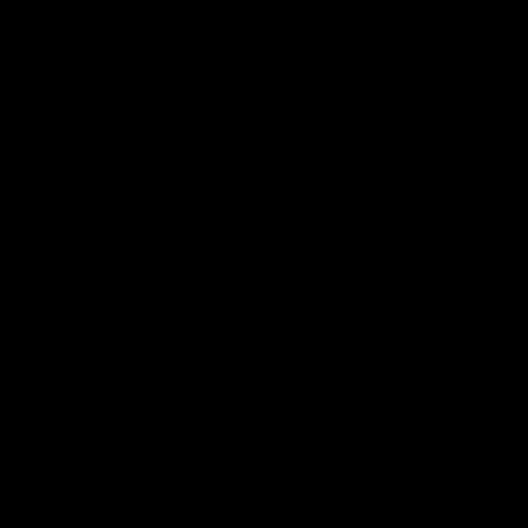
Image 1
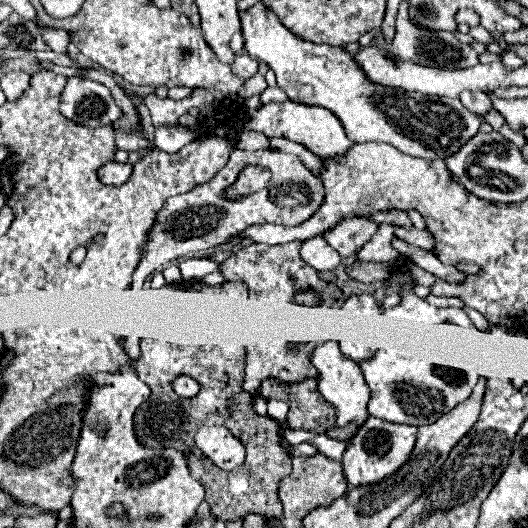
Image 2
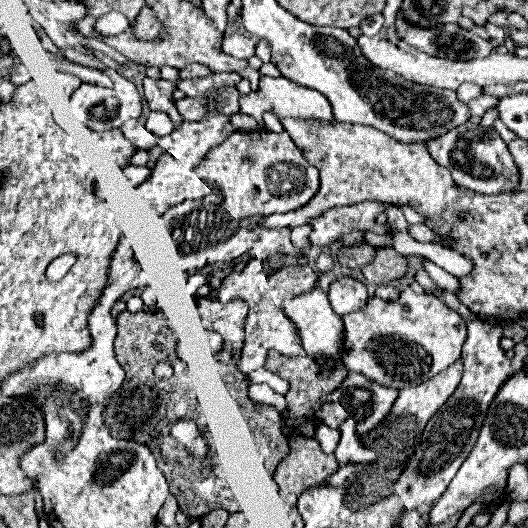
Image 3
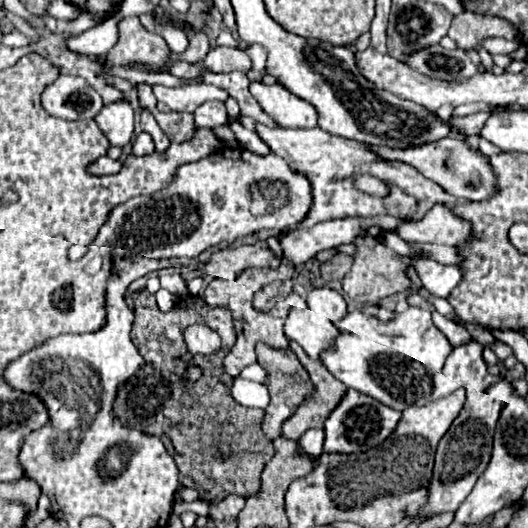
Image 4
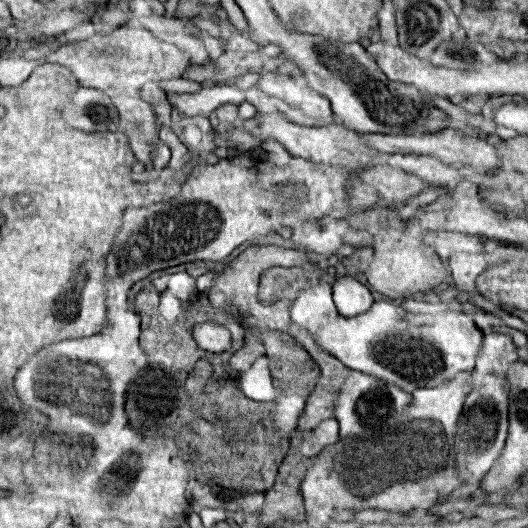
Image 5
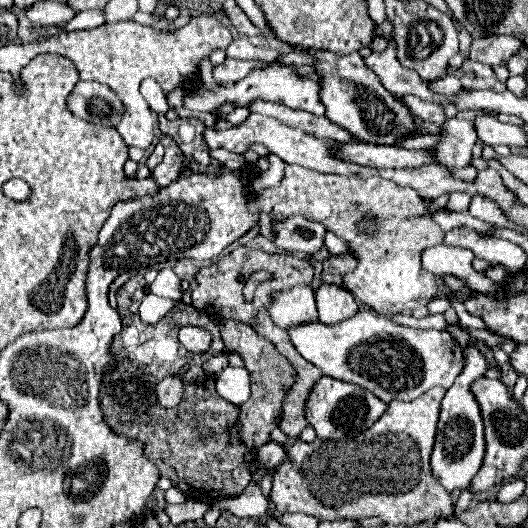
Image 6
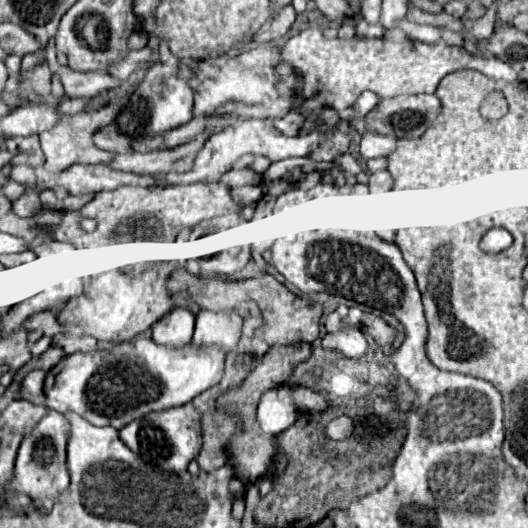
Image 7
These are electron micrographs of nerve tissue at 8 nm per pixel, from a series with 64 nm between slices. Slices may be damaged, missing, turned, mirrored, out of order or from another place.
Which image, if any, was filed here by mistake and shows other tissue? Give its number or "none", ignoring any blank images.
none

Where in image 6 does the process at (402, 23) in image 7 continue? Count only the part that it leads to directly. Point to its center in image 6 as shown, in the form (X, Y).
(92, 19)

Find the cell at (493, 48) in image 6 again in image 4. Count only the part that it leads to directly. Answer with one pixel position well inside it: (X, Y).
(467, 31)

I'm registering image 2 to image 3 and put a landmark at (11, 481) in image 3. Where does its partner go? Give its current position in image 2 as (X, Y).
(33, 499)

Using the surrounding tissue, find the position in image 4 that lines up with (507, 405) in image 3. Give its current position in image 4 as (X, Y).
(517, 425)

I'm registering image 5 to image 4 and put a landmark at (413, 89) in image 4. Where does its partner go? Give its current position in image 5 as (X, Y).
(427, 79)

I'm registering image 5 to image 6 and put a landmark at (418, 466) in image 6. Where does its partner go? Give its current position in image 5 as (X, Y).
(445, 452)

